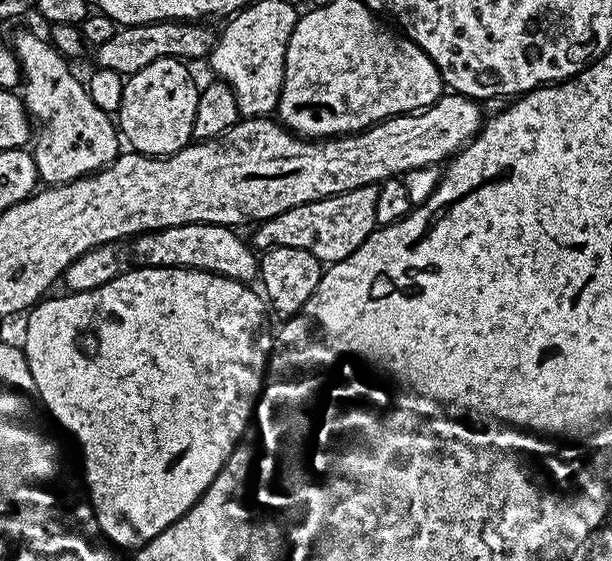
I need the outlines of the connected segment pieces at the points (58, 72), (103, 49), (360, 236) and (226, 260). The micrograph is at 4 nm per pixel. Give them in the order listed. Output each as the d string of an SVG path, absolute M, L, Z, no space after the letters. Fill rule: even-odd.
M36 32L18 33L13 40L10 40L10 47L15 52L22 69L24 106L28 109L29 117L38 125L38 131L34 136L36 148L31 149L31 154L36 159L40 180L48 186L68 184L71 180L82 180L85 176L100 171L101 168L107 168L117 156L121 155L122 136L113 117L94 104L94 98L90 98L85 81L79 80L72 73L73 65L51 42L43 35L40 37Z
M159 20L149 24L130 24L117 27L116 32L106 42L95 49L96 64L106 70L114 70L125 78L133 76L138 70L150 66L150 62L158 62L162 58L193 62L211 53L216 45L217 33L211 32L204 22L187 20Z
M367 184L337 196L327 196L321 200L306 202L302 206L294 206L272 220L263 221L257 227L260 229L250 236L251 243L260 250L294 246L298 250L314 254L314 258L318 258L325 265L337 264L354 254L354 250L358 250L362 242L366 242L368 235L376 231L378 225L374 210L378 207L378 192L377 185Z
M183 224L160 228L156 232L142 232L135 237L132 256L141 268L196 268L200 272L213 272L215 276L225 276L231 280L252 282L258 276L258 256L253 245L239 236L227 224Z

